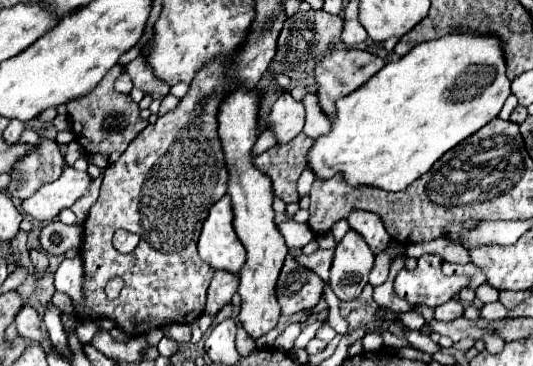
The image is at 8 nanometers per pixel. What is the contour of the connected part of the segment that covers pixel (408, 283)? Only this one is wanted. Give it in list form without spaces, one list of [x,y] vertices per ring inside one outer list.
[[[425,253],[417,259],[417,267],[413,271],[401,269],[395,279],[395,293],[403,299],[407,299],[411,305],[427,305],[427,307],[439,307],[441,303],[450,300],[454,295],[469,286],[470,278],[467,276],[445,276],[441,271],[443,257],[437,253]]]

